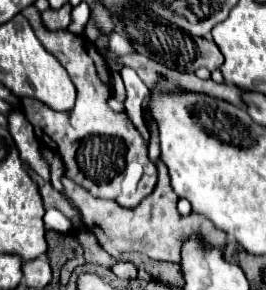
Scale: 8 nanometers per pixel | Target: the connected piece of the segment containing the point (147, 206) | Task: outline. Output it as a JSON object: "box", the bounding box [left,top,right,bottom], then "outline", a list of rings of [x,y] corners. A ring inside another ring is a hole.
{"box":[62,159,228,263],"outline":[[[160,159],[156,161],[156,167],[158,167],[156,189],[134,209],[120,207],[116,201],[110,201],[110,199],[94,197],[90,193],[86,193],[86,189],[78,187],[78,183],[70,181],[70,177],[66,177],[66,175],[62,175],[62,185],[66,187],[66,193],[74,199],[74,203],[80,207],[86,229],[96,235],[96,239],[102,245],[102,249],[106,253],[110,253],[114,259],[118,259],[124,251],[138,251],[138,253],[144,253],[144,255],[148,255],[148,257],[152,257],[156,261],[178,263],[178,249],[182,247],[182,237],[188,239],[196,225],[200,225],[198,233],[200,233],[204,243],[212,243],[212,247],[224,247],[226,239],[228,239],[226,233],[216,229],[216,237],[212,237],[212,233],[204,229],[204,225],[212,225],[206,217],[202,217],[202,215],[182,215],[184,223],[180,223],[180,215],[178,215],[178,209],[176,209],[178,195],[170,187],[168,169]],[[184,225],[188,225],[188,227],[184,227]],[[178,231],[180,231],[180,245],[178,245]]]}

